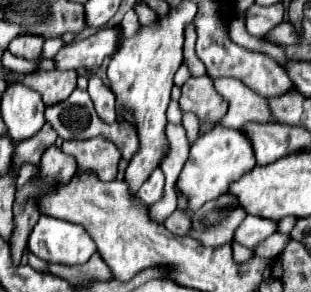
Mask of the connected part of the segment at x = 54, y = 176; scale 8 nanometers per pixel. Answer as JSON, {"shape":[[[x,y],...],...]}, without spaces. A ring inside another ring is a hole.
{"shape":[[[52,145],[44,151],[40,161],[40,175],[50,181],[68,181],[76,173],[76,159],[72,155],[66,155],[60,147]]]}

